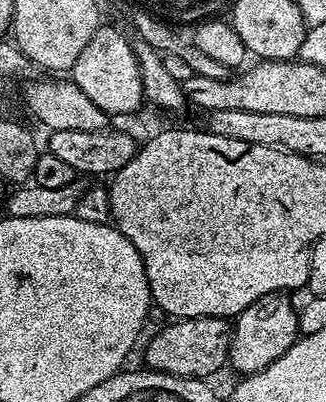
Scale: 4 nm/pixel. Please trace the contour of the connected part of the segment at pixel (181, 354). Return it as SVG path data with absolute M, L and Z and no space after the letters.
M197 317L196 319L177 319L168 322L168 327L163 327L147 343L143 351L143 359L148 368L161 373L169 373L186 379L210 380L210 375L215 374L222 366L225 367L229 357L231 345L232 326L226 319L215 317Z

